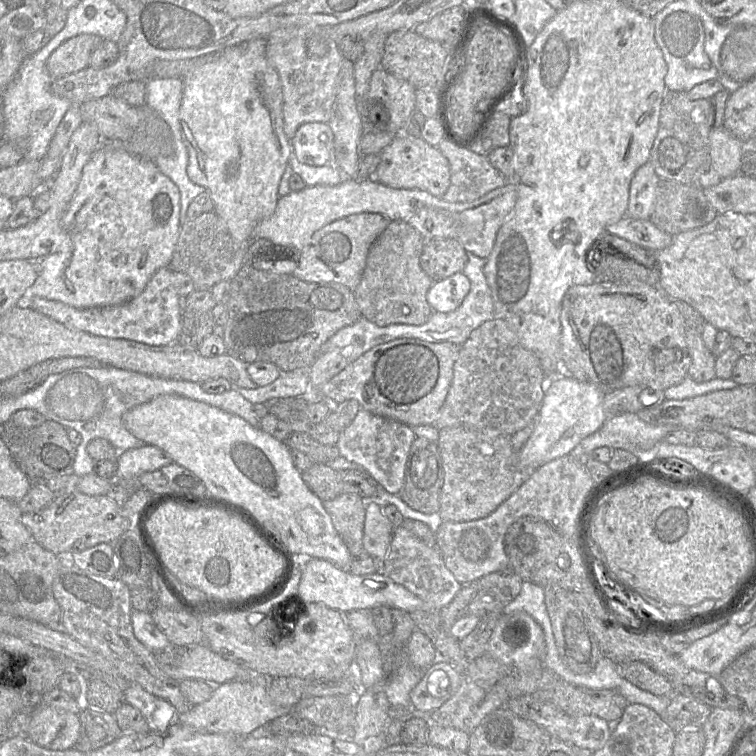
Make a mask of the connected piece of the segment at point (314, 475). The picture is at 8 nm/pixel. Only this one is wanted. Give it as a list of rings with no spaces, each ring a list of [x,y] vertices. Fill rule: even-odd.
[[[313,463],[302,472],[302,479],[308,488],[322,501],[332,500],[342,492],[338,471],[324,463]]]

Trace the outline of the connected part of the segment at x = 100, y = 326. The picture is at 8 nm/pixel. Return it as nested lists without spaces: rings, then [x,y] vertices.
[[[169,266],[159,269],[140,295],[117,306],[80,309],[59,301],[29,295],[23,296],[17,306],[30,307],[69,329],[96,336],[127,339],[153,346],[174,343],[179,340],[181,331],[182,298],[172,284],[171,271]]]

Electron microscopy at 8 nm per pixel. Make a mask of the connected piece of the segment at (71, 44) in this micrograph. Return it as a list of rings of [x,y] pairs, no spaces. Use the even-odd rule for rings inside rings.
[[[81,34],[62,43],[47,60],[47,70],[53,80],[90,67],[90,57],[102,39]]]

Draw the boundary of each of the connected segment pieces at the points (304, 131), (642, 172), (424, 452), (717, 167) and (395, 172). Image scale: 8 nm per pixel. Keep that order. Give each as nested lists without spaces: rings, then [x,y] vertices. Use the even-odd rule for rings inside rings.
[[[328,123],[301,125],[291,139],[293,155],[302,163],[334,166],[334,134]]]
[[[650,161],[636,170],[630,183],[626,216],[634,219],[650,219],[655,207],[659,180]]]
[[[424,437],[414,439],[405,468],[405,481],[399,497],[412,509],[424,514],[439,512],[439,495],[443,484],[444,470],[438,445]]]
[[[723,126],[710,132],[711,168],[721,177],[740,173],[743,143]]]
[[[400,133],[380,153],[375,179],[392,188],[419,189],[442,197],[450,186],[450,165],[438,147],[431,146],[421,137]]]

